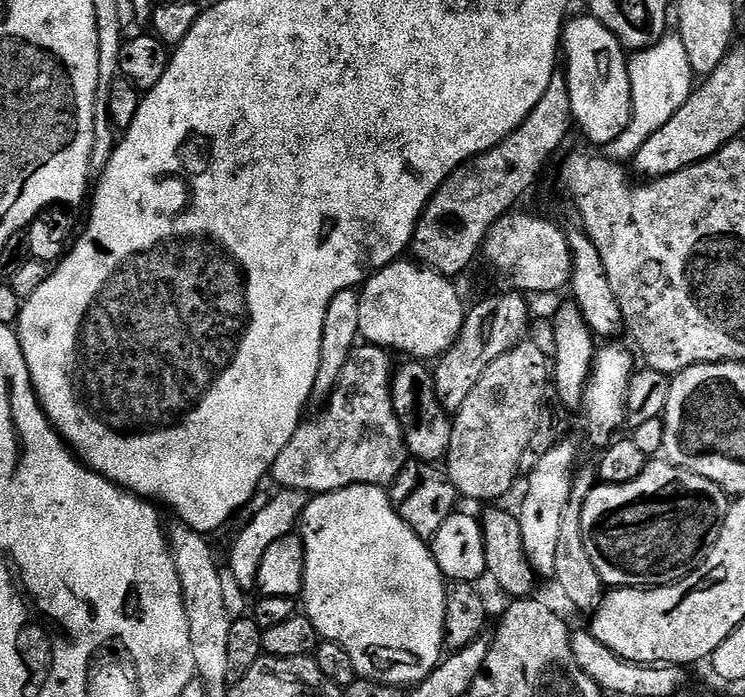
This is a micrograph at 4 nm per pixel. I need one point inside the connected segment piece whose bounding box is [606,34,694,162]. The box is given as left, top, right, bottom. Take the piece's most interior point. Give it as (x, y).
(661, 79)

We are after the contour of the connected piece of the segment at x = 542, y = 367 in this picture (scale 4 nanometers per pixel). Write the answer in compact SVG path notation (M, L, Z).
M523 340L516 344L506 354L498 358L494 362L490 362L490 366L486 370L486 374L478 382L478 386L474 386L474 390L470 390L470 394L466 398L466 402L462 402L462 406L454 414L452 422L452 433L450 434L450 446L448 447L448 455L446 457L446 471L450 482L455 486L457 493L461 497L464 496L468 500L492 500L488 502L496 502L499 496L504 496L512 488L512 483L518 480L520 476L519 462L521 461L522 454L526 452L526 446L530 443L530 438L536 432L538 426L539 416L542 413L540 403L544 400L544 387L550 384L550 360L548 360L543 350L534 342L530 340Z

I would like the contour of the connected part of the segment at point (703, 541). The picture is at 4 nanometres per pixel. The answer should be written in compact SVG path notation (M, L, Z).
M663 458L653 459L642 470L642 474L638 474L638 478L634 478L634 482L626 482L625 484L597 483L590 498L586 498L586 506L582 508L582 538L586 538L586 554L590 554L590 559L594 561L594 566L598 569L602 582L609 589L661 588L664 584L673 584L689 576L707 560L710 550L718 542L718 534L722 534L722 522L726 522L729 503L729 493L719 488L714 482L710 482L710 478L702 478L690 470L682 470Z

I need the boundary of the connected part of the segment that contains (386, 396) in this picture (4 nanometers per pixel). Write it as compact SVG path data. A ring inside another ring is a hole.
M364 342L353 348L346 366L342 366L336 389L321 407L325 408L317 416L309 415L300 421L298 430L294 430L294 438L286 442L286 450L282 450L273 462L270 476L277 480L281 489L293 488L307 494L319 494L337 492L346 486L359 484L391 485L406 462L402 426L394 414L392 401L392 359L393 353L379 348L377 344Z

